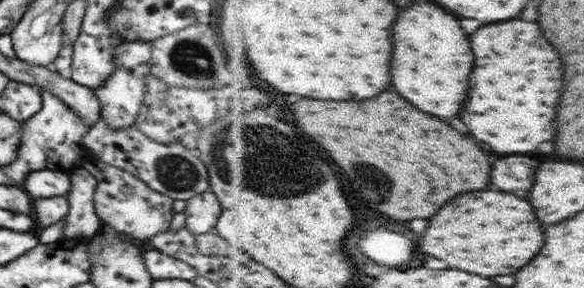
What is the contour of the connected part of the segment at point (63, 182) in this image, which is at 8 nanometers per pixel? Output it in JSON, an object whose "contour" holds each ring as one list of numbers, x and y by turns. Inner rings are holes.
{"contour":[[35,171,25,179,23,189,35,199,67,195,69,185,71,185,67,173,68,171]]}

